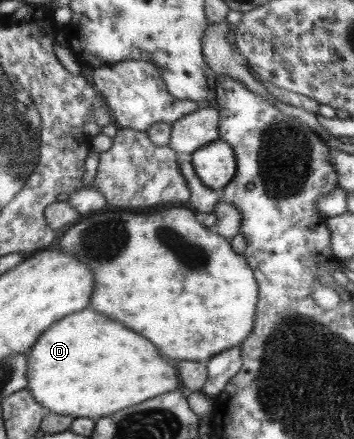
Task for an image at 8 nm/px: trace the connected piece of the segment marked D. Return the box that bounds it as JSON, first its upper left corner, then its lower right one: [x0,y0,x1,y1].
[26,307,180,423]

